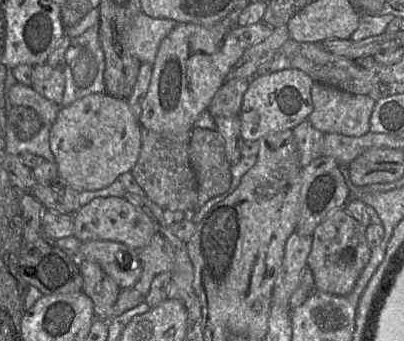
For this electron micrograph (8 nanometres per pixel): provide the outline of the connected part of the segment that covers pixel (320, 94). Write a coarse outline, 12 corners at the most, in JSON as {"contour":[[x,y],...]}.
{"contour":[[316,81],[308,120],[348,136],[370,131],[376,101]]}

